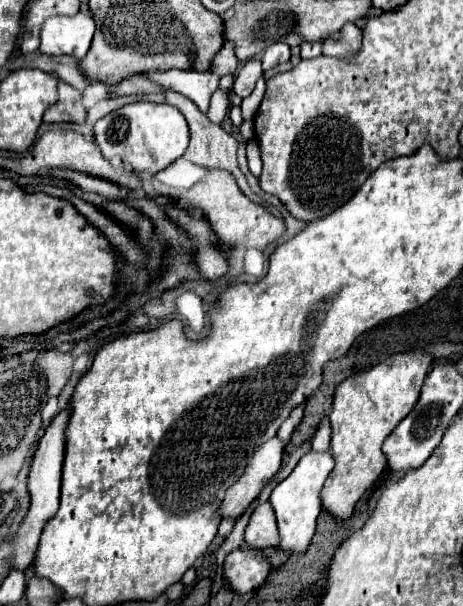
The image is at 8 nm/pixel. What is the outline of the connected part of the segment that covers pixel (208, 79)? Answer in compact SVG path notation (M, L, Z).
M167 70L167 72L149 72L151 80L161 84L167 90L175 90L191 98L201 112L207 112L211 94L219 88L219 76L215 72L197 72L197 70Z

